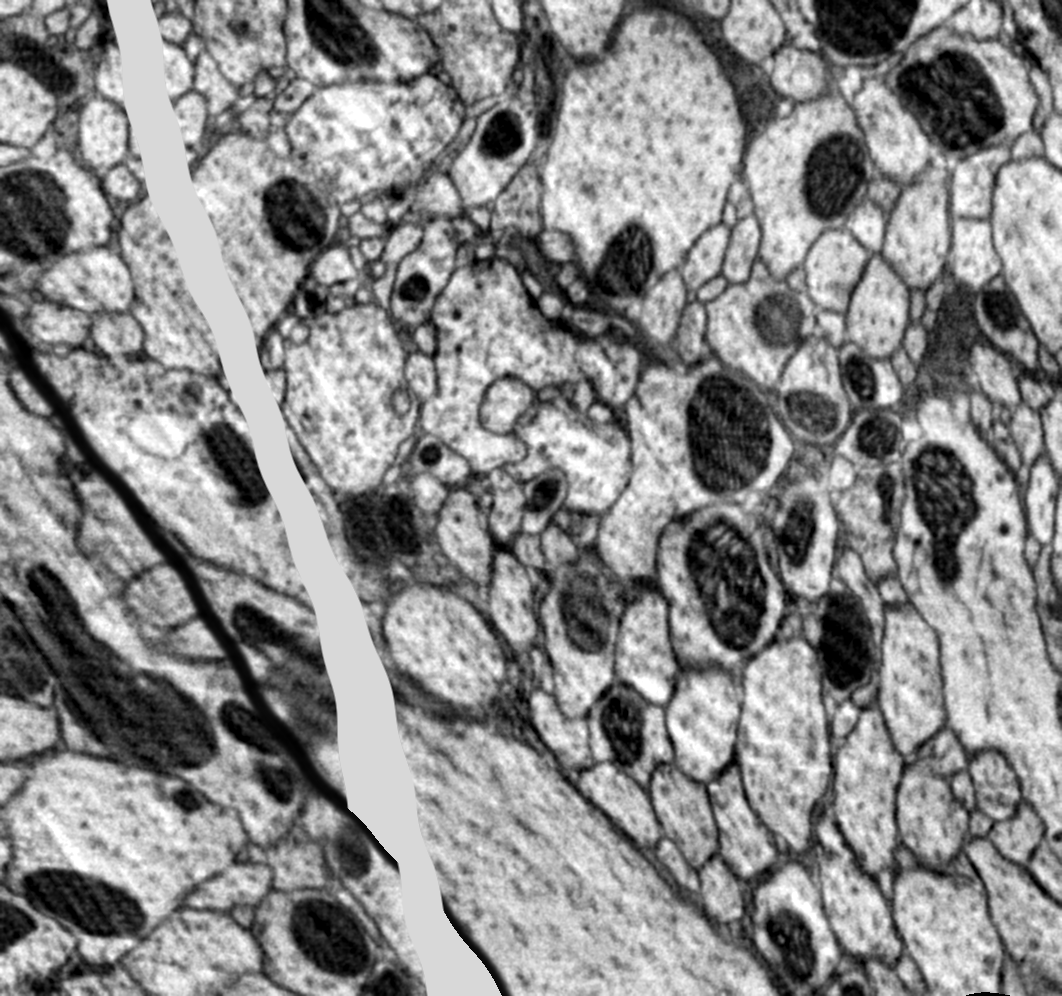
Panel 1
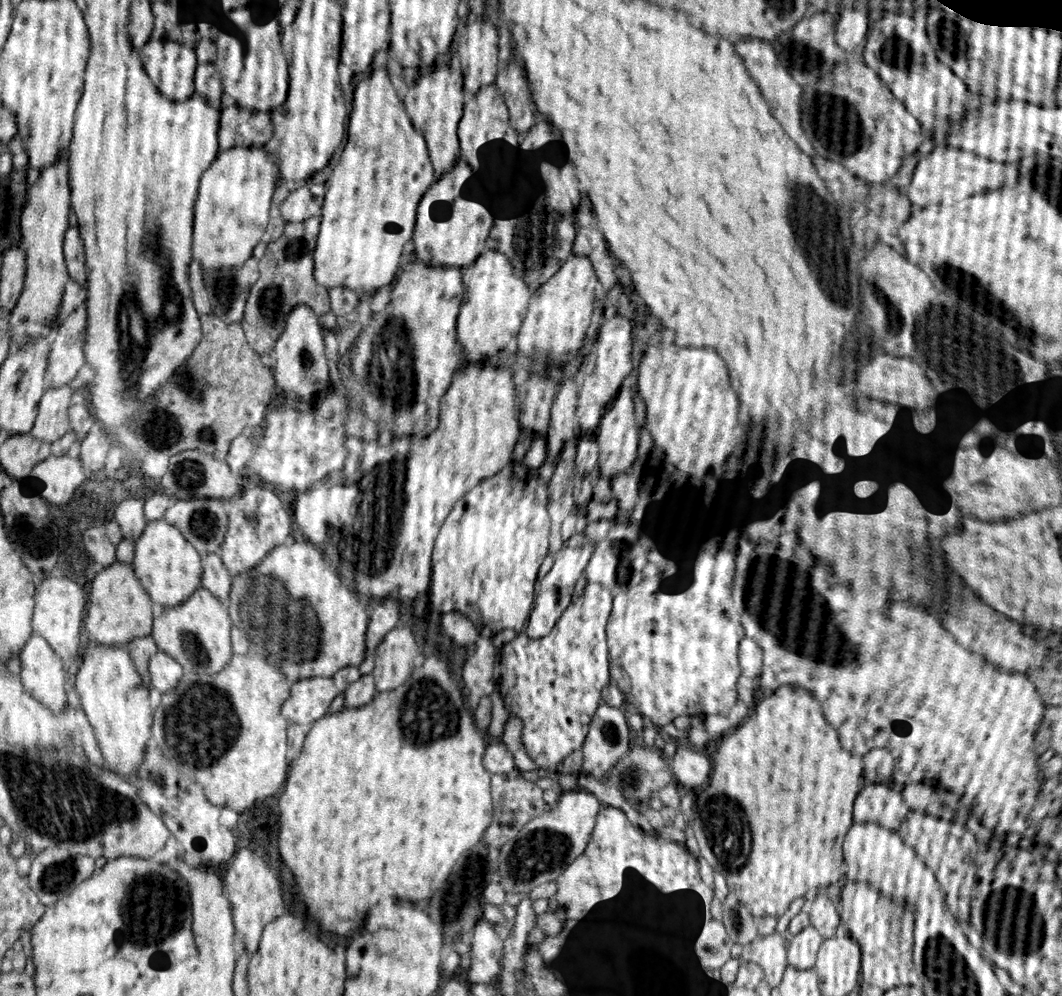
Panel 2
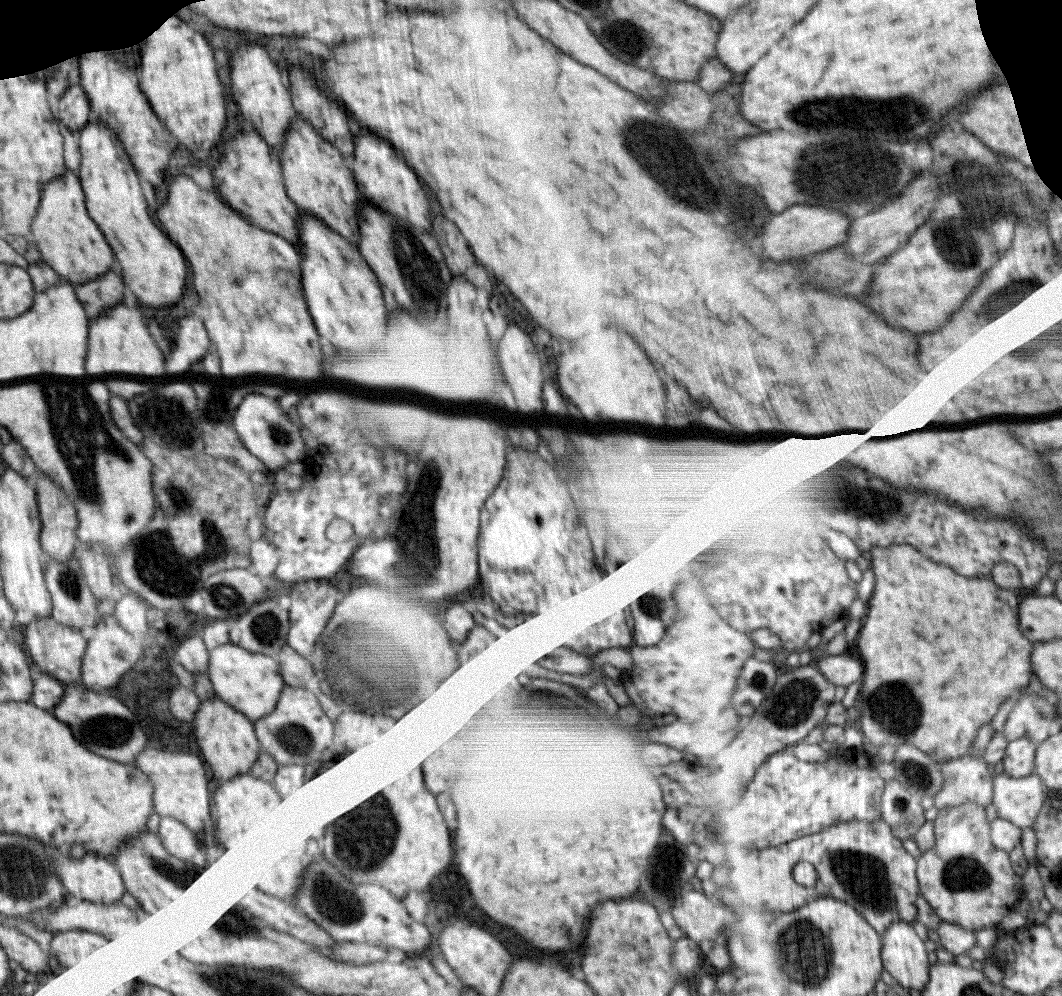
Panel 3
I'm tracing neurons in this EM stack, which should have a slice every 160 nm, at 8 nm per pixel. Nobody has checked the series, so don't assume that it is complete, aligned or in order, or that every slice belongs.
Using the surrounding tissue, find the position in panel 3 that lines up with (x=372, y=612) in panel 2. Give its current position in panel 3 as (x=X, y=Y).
(x=437, y=631)

